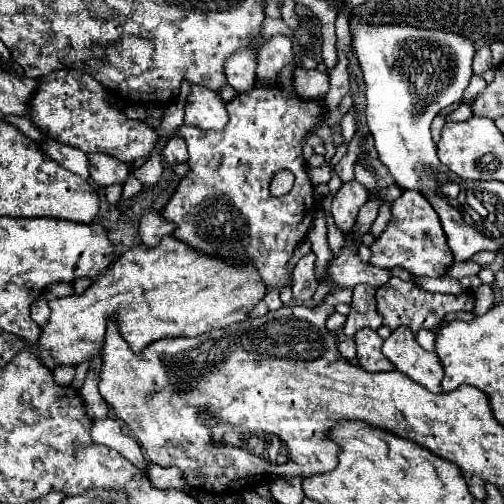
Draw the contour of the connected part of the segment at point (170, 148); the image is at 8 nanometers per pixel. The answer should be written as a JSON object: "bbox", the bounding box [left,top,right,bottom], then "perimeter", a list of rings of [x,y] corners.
{"bbox":[164,135,188,165],"perimeter":[[[174,135],[168,143],[166,143],[166,147],[164,147],[164,157],[166,157],[166,161],[170,163],[170,165],[176,165],[176,163],[184,163],[186,159],[188,159],[188,151],[186,151],[186,143],[184,143],[184,139],[182,137],[178,137],[178,135]]]}

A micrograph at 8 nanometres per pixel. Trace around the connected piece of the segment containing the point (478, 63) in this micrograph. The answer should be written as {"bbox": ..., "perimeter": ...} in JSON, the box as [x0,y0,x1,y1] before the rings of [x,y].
{"bbox":[472,47,492,75],"perimeter":[[[480,47],[480,49],[476,51],[472,69],[474,69],[476,75],[482,75],[484,71],[492,69],[492,53],[490,53],[490,47]]]}

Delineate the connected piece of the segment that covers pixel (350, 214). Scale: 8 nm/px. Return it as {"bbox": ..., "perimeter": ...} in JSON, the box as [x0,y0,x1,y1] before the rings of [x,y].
{"bbox":[330,181,368,233],"perimeter":[[[350,181],[344,183],[340,187],[340,191],[334,195],[330,213],[334,217],[336,227],[342,233],[352,231],[358,211],[362,207],[362,203],[366,203],[366,197],[368,197],[368,189],[362,183],[350,183]]]}

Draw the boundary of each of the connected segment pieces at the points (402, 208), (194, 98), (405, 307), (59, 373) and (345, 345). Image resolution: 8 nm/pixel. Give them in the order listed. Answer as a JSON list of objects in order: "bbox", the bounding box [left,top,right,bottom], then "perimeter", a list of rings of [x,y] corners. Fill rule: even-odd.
[{"bbox":[370,191,454,277],"perimeter":[[[402,191],[392,203],[392,221],[370,245],[370,263],[382,269],[402,267],[416,277],[440,277],[454,263],[454,255],[446,243],[440,219],[432,205],[416,191]]]},{"bbox":[184,85,228,131],"perimeter":[[[192,85],[190,95],[186,97],[184,123],[200,127],[200,129],[220,131],[228,123],[226,103],[216,91],[202,85]]]},{"bbox":[376,277,474,333],"perimeter":[[[392,277],[390,283],[382,285],[376,289],[376,301],[378,301],[378,313],[384,317],[384,325],[390,329],[398,329],[400,325],[412,327],[414,333],[418,329],[436,329],[442,319],[450,311],[462,311],[462,309],[474,309],[474,293],[472,291],[462,291],[458,295],[442,295],[442,293],[430,293],[418,287],[412,281],[402,281],[398,277]]]},{"bbox":[54,367,74,387],"perimeter":[[[56,367],[54,369],[54,381],[58,383],[58,385],[62,385],[62,387],[68,387],[70,383],[72,383],[72,379],[74,379],[74,367]]]},{"bbox":[338,339,356,361],"perimeter":[[[352,339],[340,341],[340,343],[338,343],[338,351],[340,351],[340,355],[346,357],[348,361],[354,361],[354,359],[356,359],[356,347],[354,347],[354,341],[352,341]]]}]

